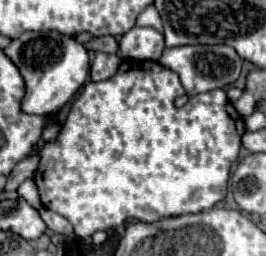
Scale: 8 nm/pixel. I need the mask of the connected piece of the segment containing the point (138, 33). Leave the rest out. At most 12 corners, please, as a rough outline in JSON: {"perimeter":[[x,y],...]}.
{"perimeter":[[133,27],[119,41],[125,59],[157,61],[163,35]]}

